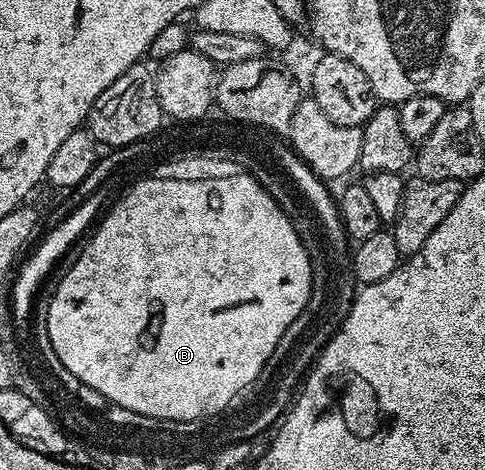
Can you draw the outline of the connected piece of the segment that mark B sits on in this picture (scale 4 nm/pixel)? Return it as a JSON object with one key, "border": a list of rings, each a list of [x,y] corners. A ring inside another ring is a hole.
{"border":[[[237,175],[229,182],[148,182],[129,184],[128,194],[99,218],[100,226],[80,253],[80,258],[64,273],[48,301],[48,330],[46,336],[56,353],[59,368],[74,375],[86,387],[98,391],[109,405],[126,407],[158,420],[190,421],[195,417],[210,417],[225,412],[224,408],[259,378],[274,353],[276,344],[287,328],[300,315],[311,297],[311,261],[292,221],[278,202],[264,188],[255,188],[252,181]]]}

